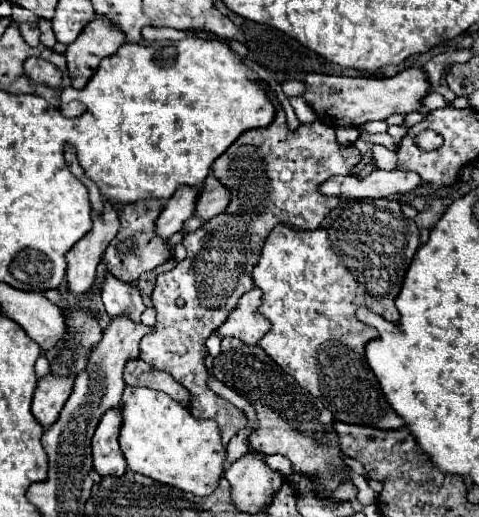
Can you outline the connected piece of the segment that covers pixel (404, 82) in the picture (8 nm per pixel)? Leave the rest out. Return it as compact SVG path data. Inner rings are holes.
M405 69L387 79L353 79L353 77L329 77L315 75L307 79L305 101L315 109L321 123L329 127L359 127L367 121L385 121L389 115L405 115L421 111L423 97L431 91L431 83L423 69Z

